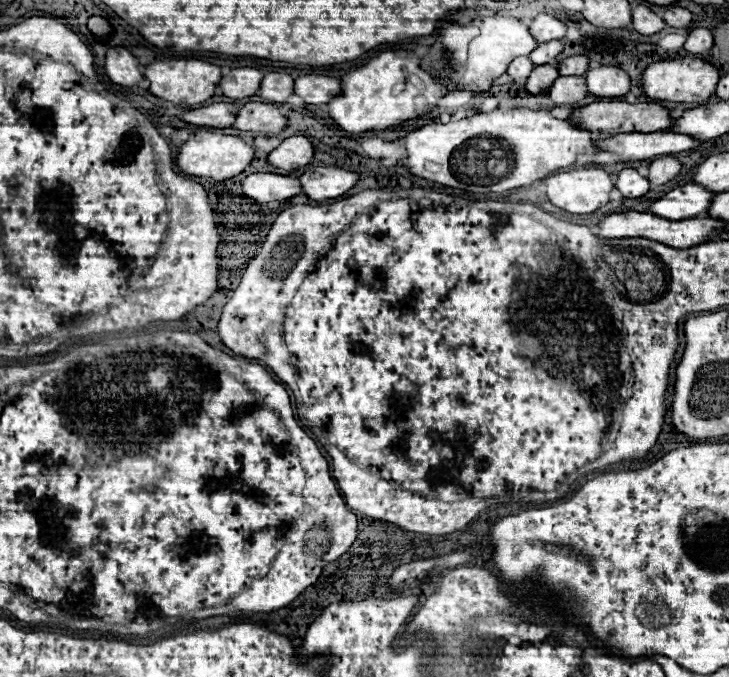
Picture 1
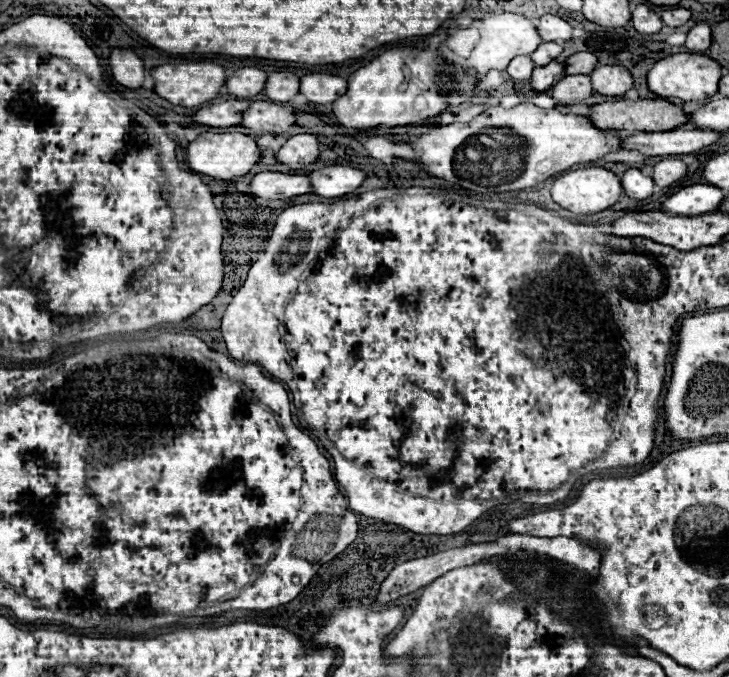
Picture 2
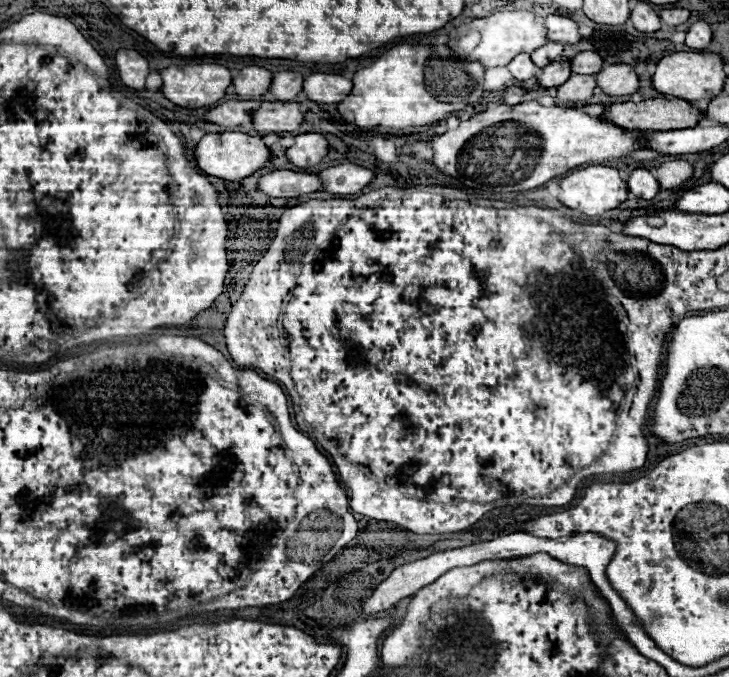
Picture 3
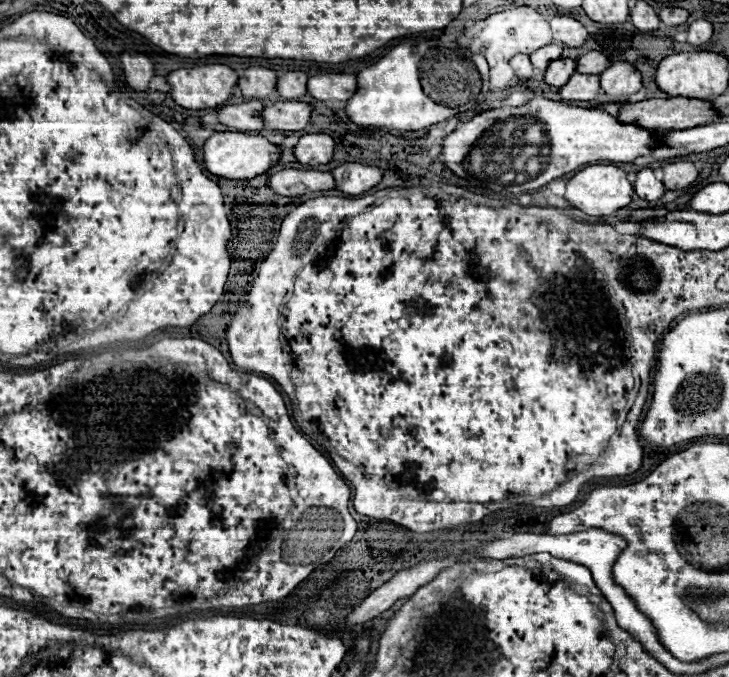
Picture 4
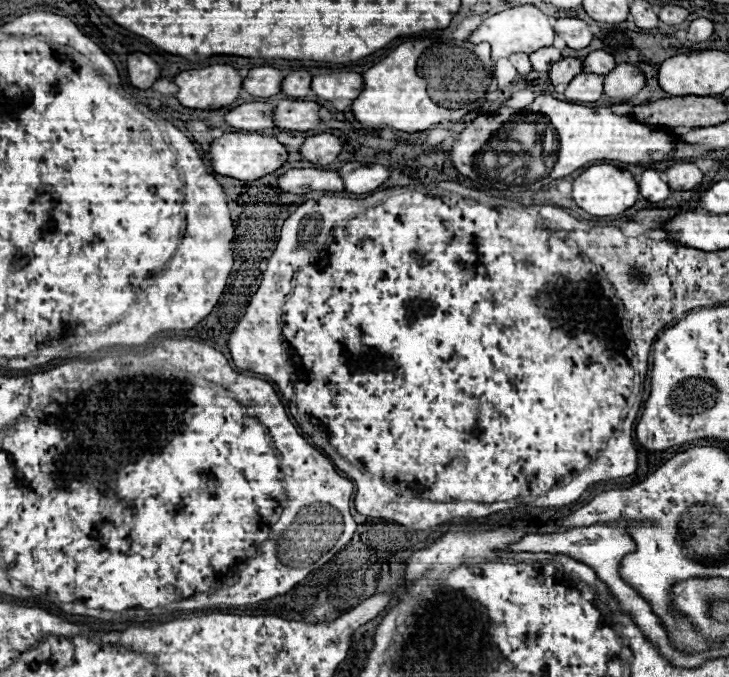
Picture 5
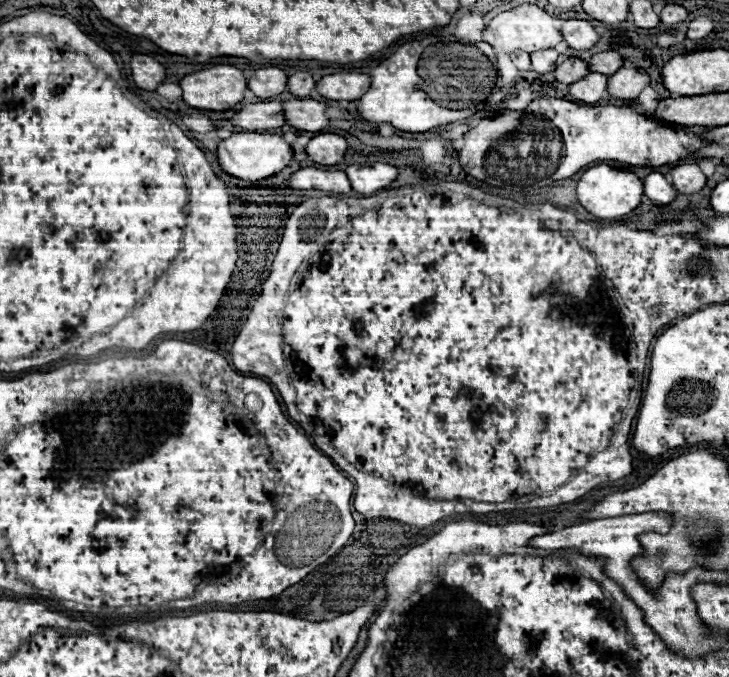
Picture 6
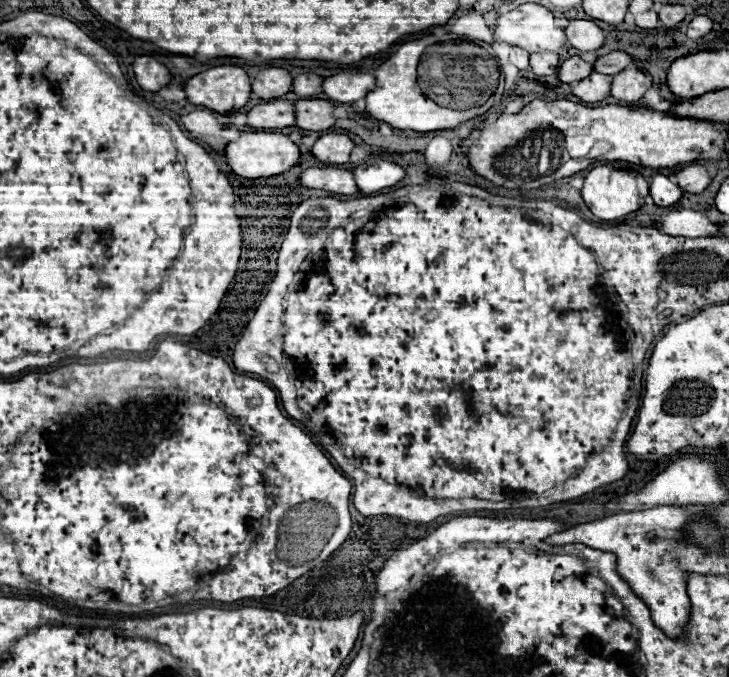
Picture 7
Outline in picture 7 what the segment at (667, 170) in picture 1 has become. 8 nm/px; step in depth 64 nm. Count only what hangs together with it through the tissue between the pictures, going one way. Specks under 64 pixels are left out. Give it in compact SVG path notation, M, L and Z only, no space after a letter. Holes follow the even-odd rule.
M688 166L680 170L676 178L678 178L678 186L690 194L702 194L712 182L712 176L704 166Z

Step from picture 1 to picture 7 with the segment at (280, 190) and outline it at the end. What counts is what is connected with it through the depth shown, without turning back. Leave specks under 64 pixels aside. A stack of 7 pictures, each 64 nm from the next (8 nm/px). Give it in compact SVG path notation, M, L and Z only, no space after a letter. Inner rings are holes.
M308 168L306 172L302 172L300 182L302 182L302 186L330 190L334 194L360 192L356 186L354 174L350 170L340 170L340 168Z

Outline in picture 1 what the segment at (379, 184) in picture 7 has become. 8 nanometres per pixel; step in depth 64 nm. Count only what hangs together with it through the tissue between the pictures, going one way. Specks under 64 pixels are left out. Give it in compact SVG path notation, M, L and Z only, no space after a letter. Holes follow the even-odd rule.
M312 168L306 170L300 176L300 182L304 186L304 194L316 202L328 200L328 198L338 198L346 194L356 182L358 174L344 170L344 168Z

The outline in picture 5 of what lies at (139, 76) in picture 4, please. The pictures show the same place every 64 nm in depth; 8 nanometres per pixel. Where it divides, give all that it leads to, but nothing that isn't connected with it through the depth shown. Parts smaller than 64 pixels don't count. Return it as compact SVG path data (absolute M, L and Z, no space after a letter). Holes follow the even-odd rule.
M142 52L128 54L128 76L136 88L148 90L160 78L160 66Z

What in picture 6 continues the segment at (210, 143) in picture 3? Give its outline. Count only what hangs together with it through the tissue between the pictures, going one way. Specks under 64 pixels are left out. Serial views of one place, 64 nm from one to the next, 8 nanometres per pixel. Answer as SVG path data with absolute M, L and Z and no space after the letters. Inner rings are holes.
M238 132L232 134L228 140L218 144L218 158L222 170L242 180L262 180L282 172L294 158L294 150L290 144L276 134L258 134L258 132Z

